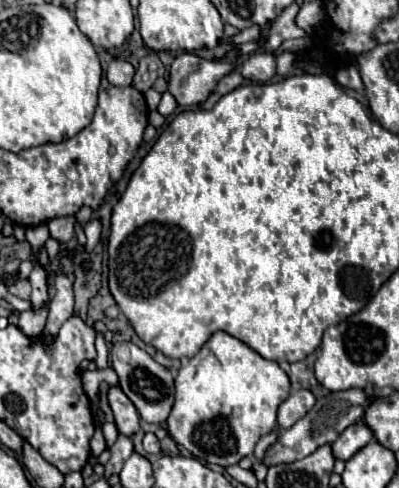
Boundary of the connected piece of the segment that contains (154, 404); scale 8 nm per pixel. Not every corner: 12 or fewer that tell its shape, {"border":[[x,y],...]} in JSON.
{"border":[[121,341],[111,365],[147,423],[165,423],[173,375],[143,349]]}

